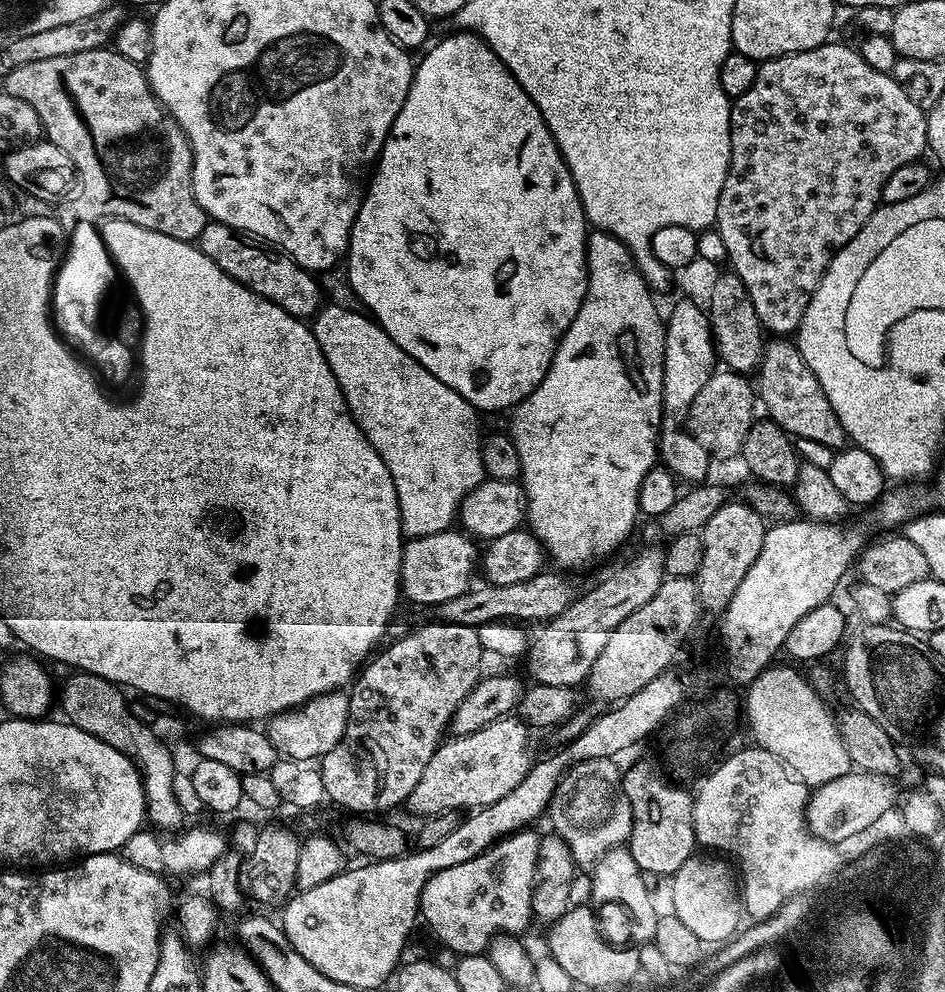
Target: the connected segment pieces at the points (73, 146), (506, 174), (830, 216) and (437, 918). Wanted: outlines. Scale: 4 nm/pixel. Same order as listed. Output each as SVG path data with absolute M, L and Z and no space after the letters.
M105 46L98 50L82 50L82 54L66 54L66 58L46 58L43 62L30 62L27 66L18 66L18 70L10 70L10 74L3 77L2 88L14 98L22 98L22 102L26 102L26 106L34 106L34 114L38 114L47 143L66 150L66 154L70 154L70 162L74 162L78 191L71 198L65 199L59 205L59 207L61 206L60 212L58 211L58 219L65 229L72 230L77 226L92 226L106 220L125 220L134 222L134 226L142 226L146 230L166 234L170 238L192 242L200 237L206 217L202 206L198 206L198 198L194 198L192 148L188 144L186 134L168 115L164 105L156 99L148 81L148 73L141 65L130 62L130 58L122 58L122 54L118 54L115 47Z
M463 30L453 33L441 44L433 43L415 65L408 100L402 106L398 118L394 118L394 126L374 165L364 201L356 215L348 239L346 271L350 286L354 286L361 305L386 330L386 334L390 334L392 341L406 350L410 358L424 364L426 370L438 378L438 382L446 382L450 390L462 394L462 398L466 398L466 402L473 404L477 410L485 413L496 412L499 408L512 410L540 385L550 370L550 362L558 350L560 340L574 322L584 296L588 293L590 225L584 217L584 207L574 186L574 178L538 106L534 106L514 74L510 74L508 67L494 54L494 50L490 50L482 37Z
M825 42L814 50L795 52L789 56L763 61L757 67L756 77L750 90L746 90L746 94L737 96L731 101L730 150L732 153L726 182L718 198L718 214L714 227L722 234L722 242L726 242L727 263L731 271L736 272L738 278L745 283L748 299L754 304L763 327L780 338L787 337L799 329L802 318L806 314L806 306L818 290L834 254L838 254L838 250L842 250L842 246L846 246L846 242L850 242L850 238L854 238L854 234L858 234L858 230L862 230L862 226L866 226L868 219L875 214L877 208L881 207L880 195L886 182L890 182L890 174L894 174L894 170L910 162L920 160L923 152L928 148L928 117L925 109L914 106L914 102L910 102L906 90L891 74L874 70L874 66L869 66L866 58L862 58L862 54L853 45L851 48L848 44L832 43Z
M525 830L516 832L513 836L505 836L491 848L486 849L481 856L475 856L473 860L462 862L458 866L450 866L446 870L438 870L434 875L428 879L426 886L420 895L420 916L428 923L428 928L449 948L450 951L456 952L460 956L479 956L487 953L488 944L498 935L505 936L520 936L528 928L528 923L533 923L534 917L532 915L532 887L536 881L536 863L538 862L538 846L540 845L541 837L535 836L532 830Z

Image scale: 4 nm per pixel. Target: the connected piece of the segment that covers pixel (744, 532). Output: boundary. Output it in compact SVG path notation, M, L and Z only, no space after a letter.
M729 502L723 504L706 522L702 529L704 549L702 550L702 566L695 574L696 595L701 609L716 608L723 610L734 598L734 590L738 590L738 582L746 578L746 570L754 566L754 558L762 550L762 538L766 531L765 517L759 516L747 503Z

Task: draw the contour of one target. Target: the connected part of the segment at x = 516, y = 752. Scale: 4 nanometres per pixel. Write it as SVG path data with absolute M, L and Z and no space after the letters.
M505 718L490 722L482 730L474 730L474 734L447 739L436 749L430 762L426 762L418 786L410 790L406 808L419 818L427 818L455 813L455 808L479 810L498 802L498 798L506 798L526 778L534 763L528 735L530 729L523 720Z

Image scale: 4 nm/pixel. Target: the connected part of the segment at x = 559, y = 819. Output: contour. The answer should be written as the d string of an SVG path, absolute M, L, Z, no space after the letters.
M592 759L575 764L560 780L549 804L546 816L550 818L551 829L566 842L579 867L590 868L610 849L621 847L632 828L630 802L623 792L621 769L615 764L613 759Z

